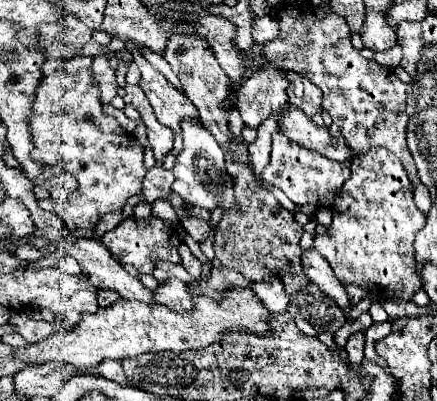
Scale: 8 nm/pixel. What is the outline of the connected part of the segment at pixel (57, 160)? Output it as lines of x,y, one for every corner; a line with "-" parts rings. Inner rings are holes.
82,69
78,75
68,75
64,71
56,71
54,75
44,77
44,81
36,89
36,101
30,111
30,129
32,129
32,141
34,141
34,159
50,165
60,165
68,173
72,173
78,179
78,189
71,196
66,197
68,190
60,187
71,184
54,184
50,191
50,197
38,199
39,206
45,211
54,213
64,221
66,227
76,237
90,237
92,227
96,221
110,213
110,211
122,211
126,201
142,191
142,181
146,175
146,167
142,161
144,147
136,141
134,135
126,133
114,117
104,115
100,105
100,89
96,87
90,69

